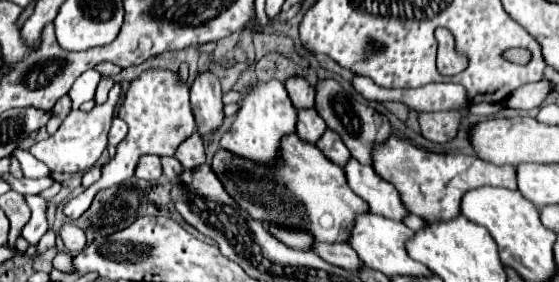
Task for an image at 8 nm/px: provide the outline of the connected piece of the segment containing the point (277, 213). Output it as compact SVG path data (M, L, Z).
M286 135L280 143L282 147L282 163L276 167L258 167L258 163L250 163L250 159L242 159L238 155L230 155L226 149L218 149L212 157L212 171L224 185L226 193L246 209L252 219L264 223L278 223L278 227L304 229L314 235L316 241L346 241L350 235L350 227L354 217L362 211L368 211L366 203L354 195L346 183L346 175L342 167L332 163L322 155L322 151L302 141L298 135Z

